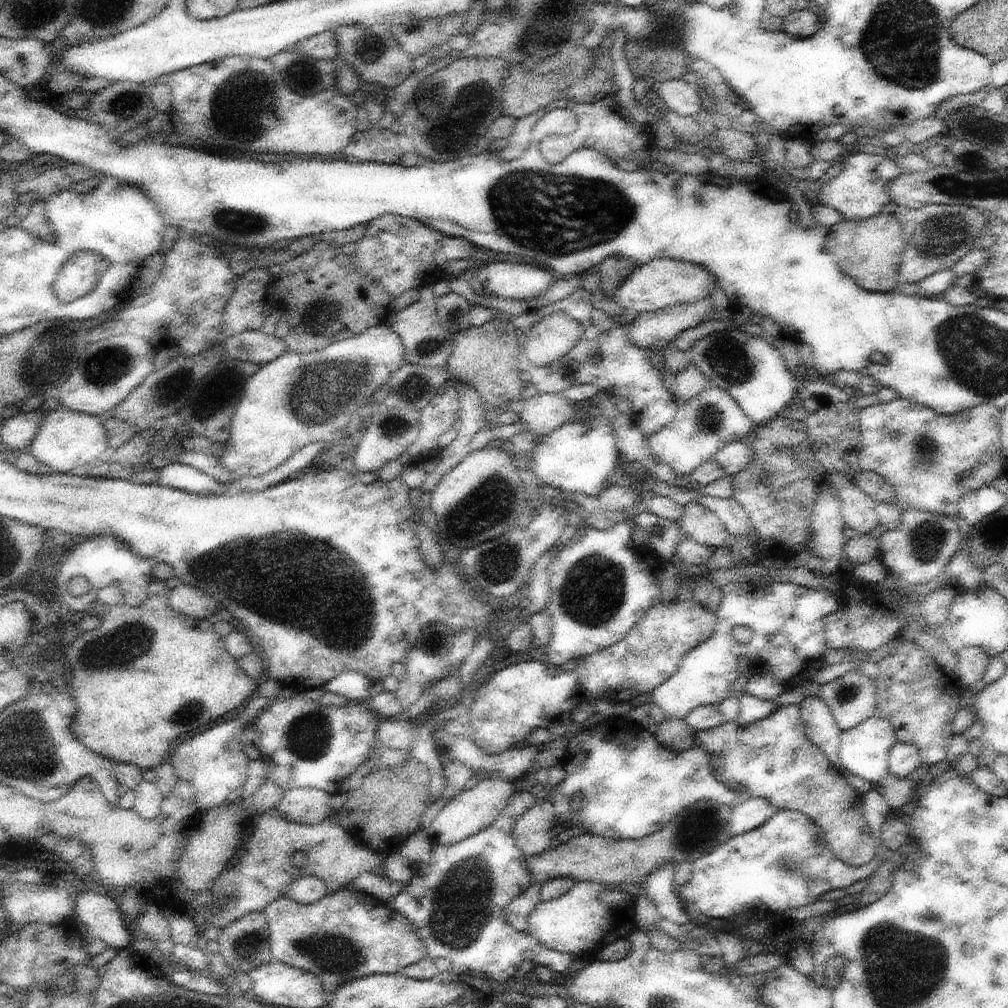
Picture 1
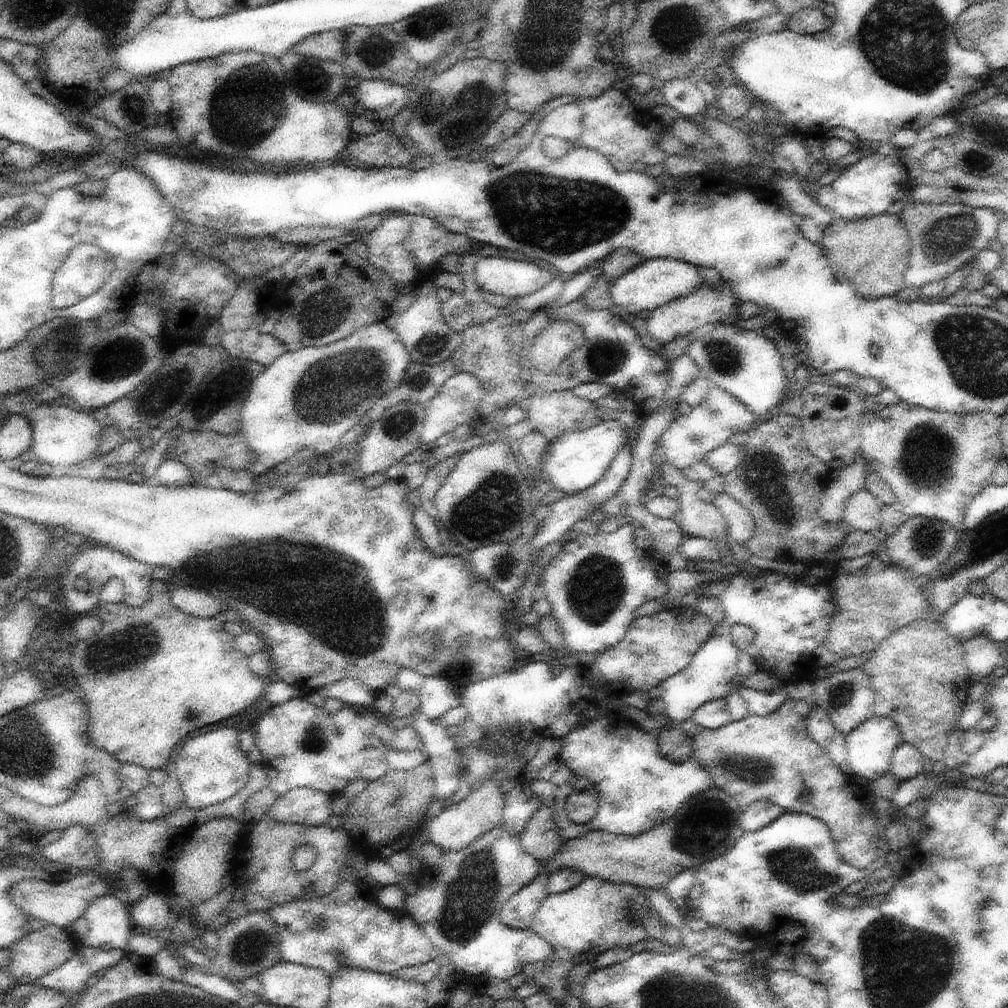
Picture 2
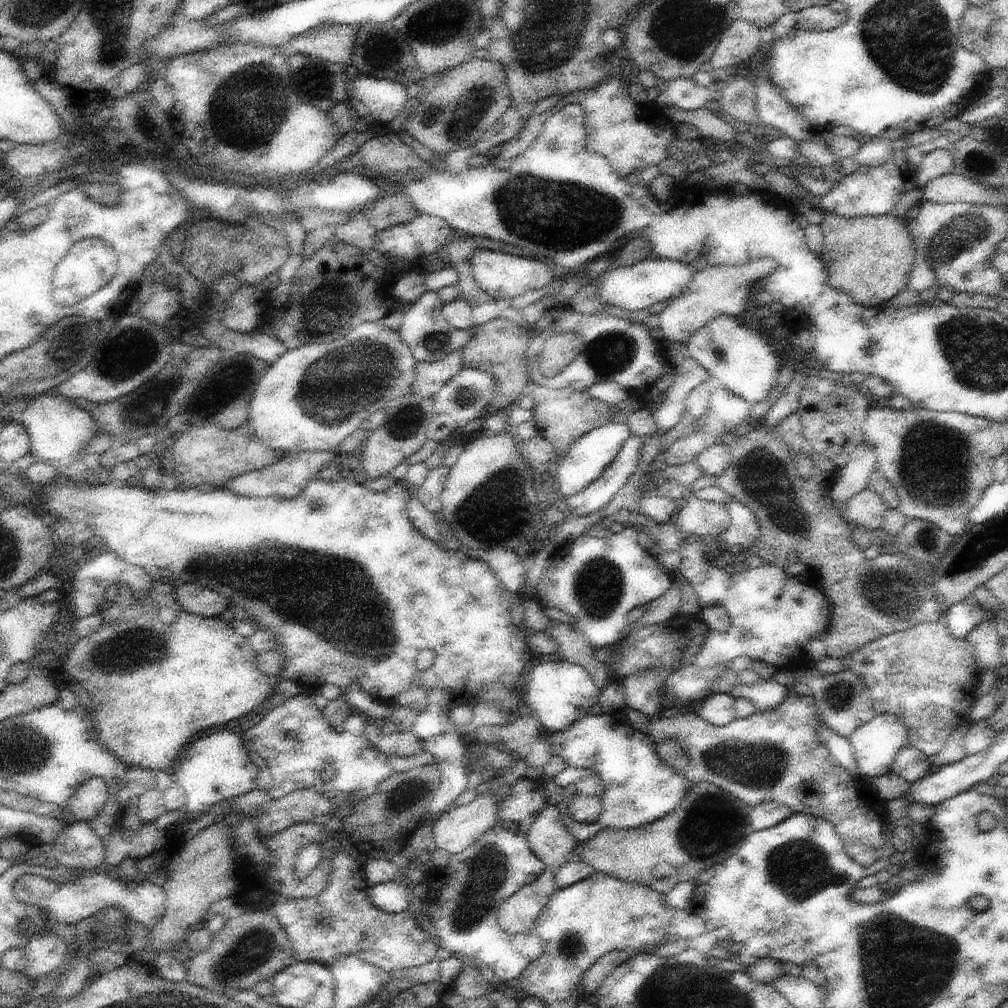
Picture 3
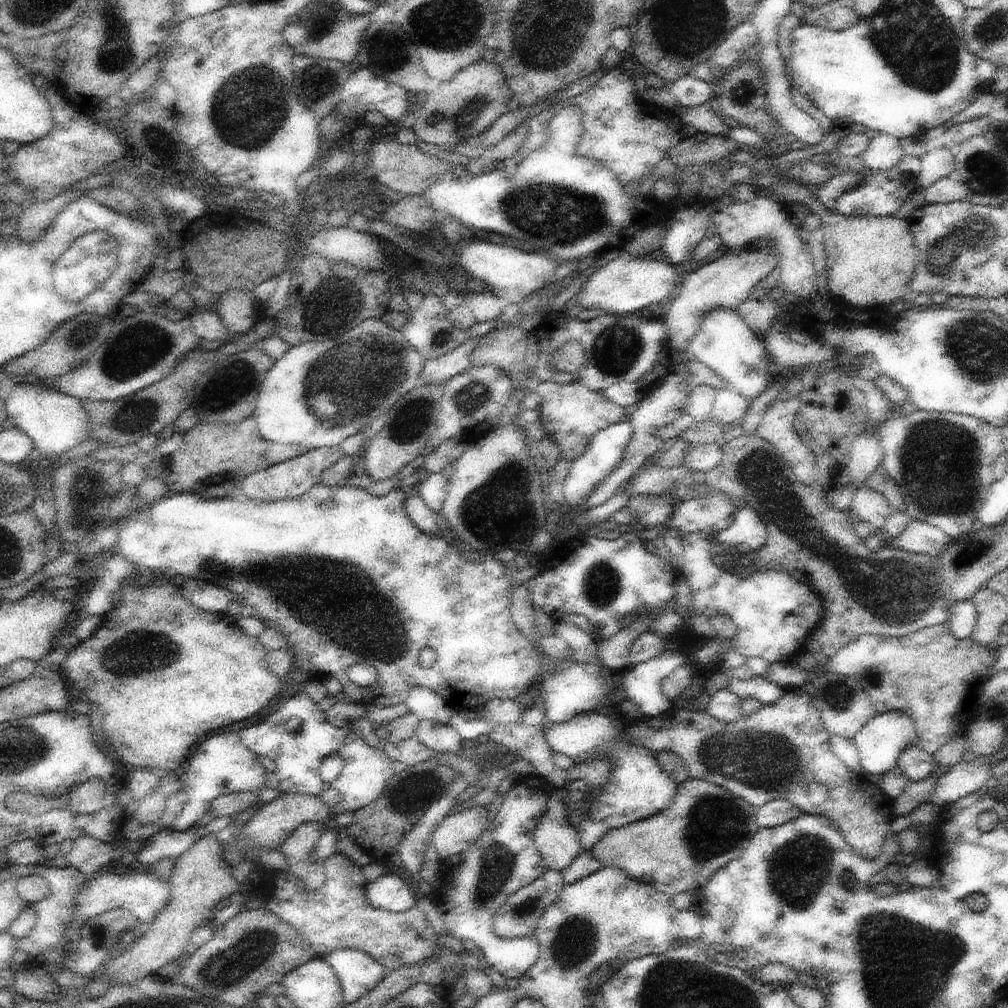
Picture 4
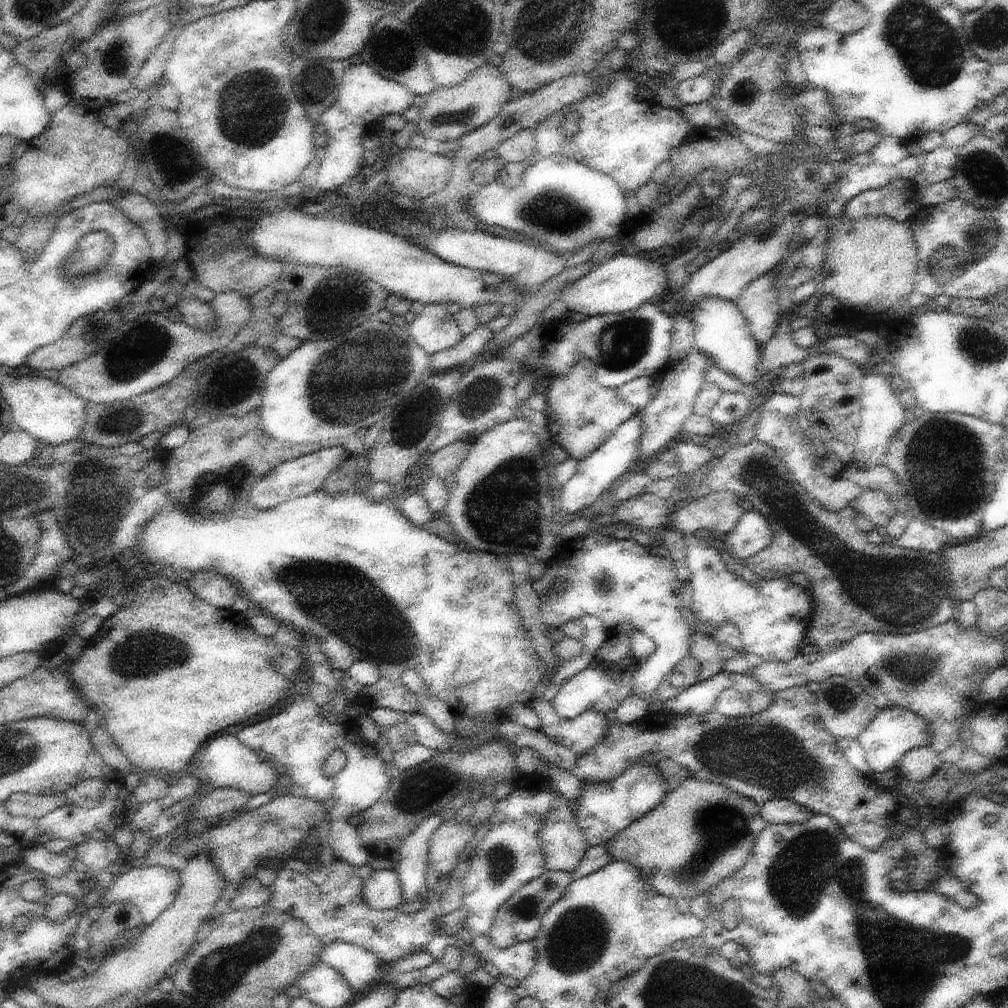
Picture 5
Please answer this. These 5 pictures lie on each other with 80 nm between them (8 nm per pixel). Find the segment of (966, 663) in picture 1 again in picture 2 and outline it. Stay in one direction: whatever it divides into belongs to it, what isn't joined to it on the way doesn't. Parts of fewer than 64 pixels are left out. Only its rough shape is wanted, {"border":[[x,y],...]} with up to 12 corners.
{"border":[[989,634],[964,643],[971,676],[983,681],[1006,666],[1002,644]]}

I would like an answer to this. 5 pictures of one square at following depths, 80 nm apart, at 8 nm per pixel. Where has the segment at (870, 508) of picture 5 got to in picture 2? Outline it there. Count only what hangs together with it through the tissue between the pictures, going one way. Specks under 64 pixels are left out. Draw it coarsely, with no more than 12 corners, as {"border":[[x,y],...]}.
{"border":[[868,489],[854,493],[843,520],[855,529],[882,528],[882,503]]}

